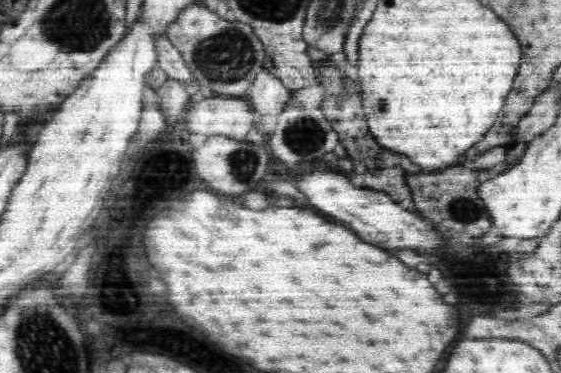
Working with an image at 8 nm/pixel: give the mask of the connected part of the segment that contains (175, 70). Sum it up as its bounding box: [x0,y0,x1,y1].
[155,35,198,83]

